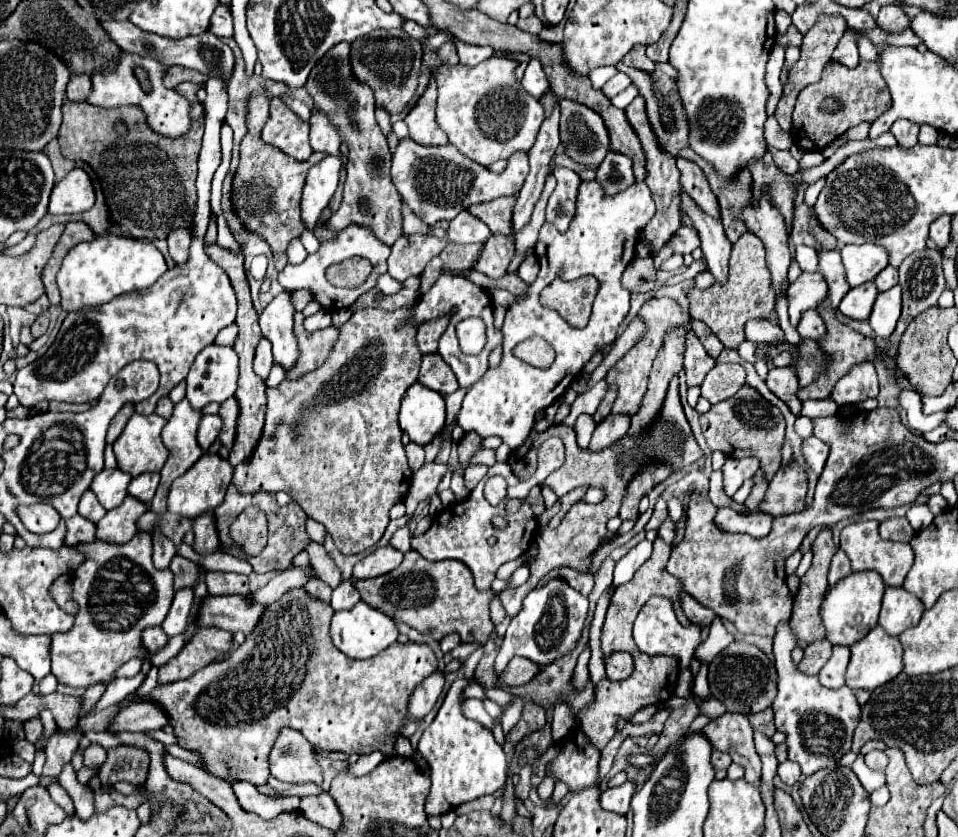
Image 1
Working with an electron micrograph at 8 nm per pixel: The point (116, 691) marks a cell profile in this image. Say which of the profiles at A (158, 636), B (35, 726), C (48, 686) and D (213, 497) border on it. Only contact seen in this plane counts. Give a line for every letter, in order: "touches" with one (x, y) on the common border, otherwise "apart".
A: apart
B: apart
C: apart
D: apart

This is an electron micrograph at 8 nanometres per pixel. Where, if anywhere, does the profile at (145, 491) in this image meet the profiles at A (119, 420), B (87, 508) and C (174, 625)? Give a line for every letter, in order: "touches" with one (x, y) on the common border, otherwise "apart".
A: apart
B: apart
C: apart

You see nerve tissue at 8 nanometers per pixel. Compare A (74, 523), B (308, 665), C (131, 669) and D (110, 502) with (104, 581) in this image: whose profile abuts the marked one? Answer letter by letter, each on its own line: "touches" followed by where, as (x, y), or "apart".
A: touches (85, 543)
B: apart
C: touches (126, 662)
D: apart

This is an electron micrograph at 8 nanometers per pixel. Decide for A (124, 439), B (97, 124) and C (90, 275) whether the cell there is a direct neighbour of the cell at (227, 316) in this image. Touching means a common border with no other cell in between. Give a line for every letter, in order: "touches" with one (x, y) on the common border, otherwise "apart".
A: touches (144, 414)
B: touches (197, 172)
C: touches (117, 296)

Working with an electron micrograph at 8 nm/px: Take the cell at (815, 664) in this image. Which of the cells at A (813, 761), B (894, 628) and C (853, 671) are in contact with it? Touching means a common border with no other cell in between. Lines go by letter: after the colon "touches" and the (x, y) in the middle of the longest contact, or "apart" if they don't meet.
A: touches (804, 673)
B: apart
C: apart

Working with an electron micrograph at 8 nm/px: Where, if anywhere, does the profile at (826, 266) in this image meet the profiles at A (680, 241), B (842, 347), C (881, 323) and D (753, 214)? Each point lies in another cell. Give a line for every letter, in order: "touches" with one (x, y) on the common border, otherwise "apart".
A: apart
B: touches (830, 305)
C: apart
D: apart

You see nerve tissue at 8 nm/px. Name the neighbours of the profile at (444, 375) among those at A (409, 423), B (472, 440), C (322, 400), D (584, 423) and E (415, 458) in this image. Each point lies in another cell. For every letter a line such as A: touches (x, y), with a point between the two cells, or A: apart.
A: touches (430, 388)
B: apart
C: touches (419, 367)
D: apart
E: apart

